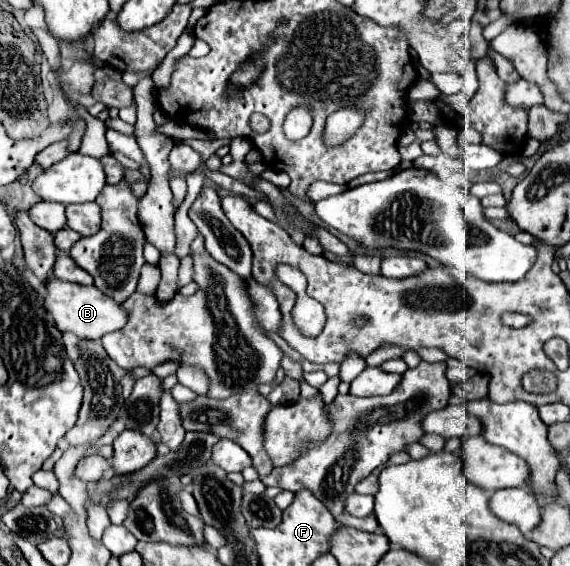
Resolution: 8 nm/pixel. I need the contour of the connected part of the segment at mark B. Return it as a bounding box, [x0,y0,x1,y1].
[44,277,128,339]

